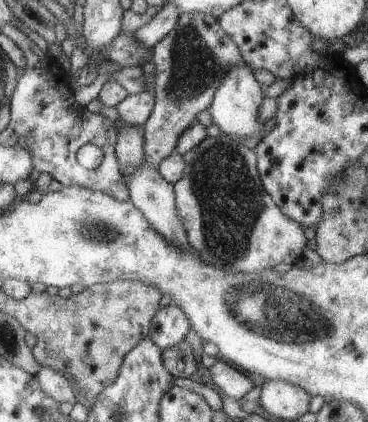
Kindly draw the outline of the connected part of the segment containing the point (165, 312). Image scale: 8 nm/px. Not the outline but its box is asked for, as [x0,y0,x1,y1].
[149,304,191,351]

